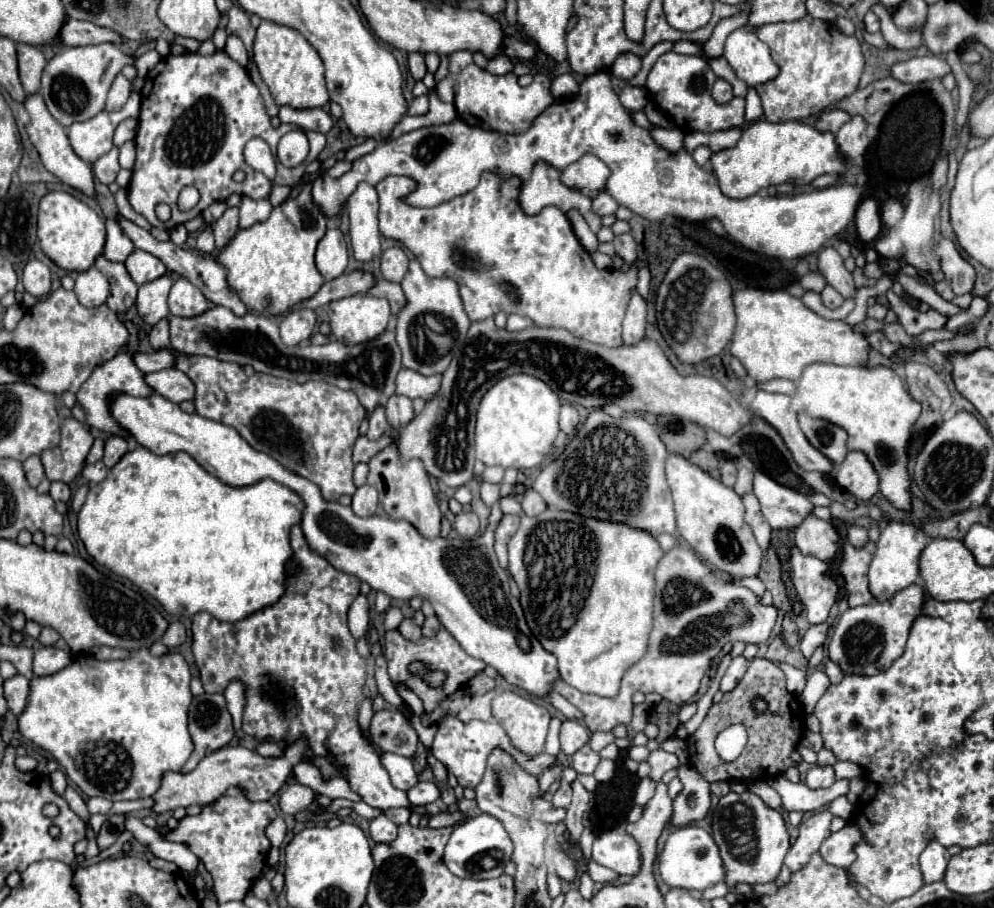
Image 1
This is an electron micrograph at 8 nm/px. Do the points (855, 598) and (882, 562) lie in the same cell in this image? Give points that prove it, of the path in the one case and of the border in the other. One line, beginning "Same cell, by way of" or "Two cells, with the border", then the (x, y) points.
Two cells, with the border (874, 599), (874, 595), (871, 593), (869, 587), (868, 570), (876, 551), (876, 544)

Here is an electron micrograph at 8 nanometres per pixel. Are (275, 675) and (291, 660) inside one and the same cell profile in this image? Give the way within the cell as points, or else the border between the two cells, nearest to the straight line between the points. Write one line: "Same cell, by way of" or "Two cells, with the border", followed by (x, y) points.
Same cell, by way of (277, 673)

